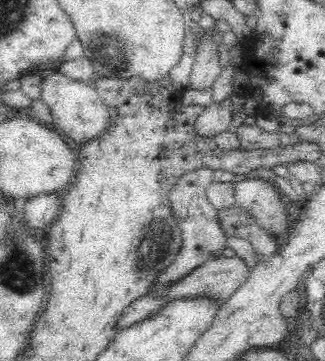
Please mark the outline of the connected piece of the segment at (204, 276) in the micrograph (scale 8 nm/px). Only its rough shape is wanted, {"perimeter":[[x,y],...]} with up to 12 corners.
{"perimeter":[[240,257],[204,261],[184,279],[146,294],[169,300],[207,297],[221,306],[244,285]]}

